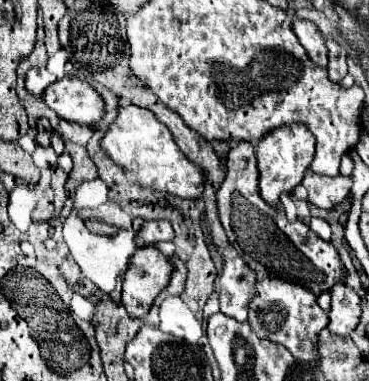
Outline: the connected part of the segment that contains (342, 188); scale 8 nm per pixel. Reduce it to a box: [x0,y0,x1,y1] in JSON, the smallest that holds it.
[303,171,353,209]

